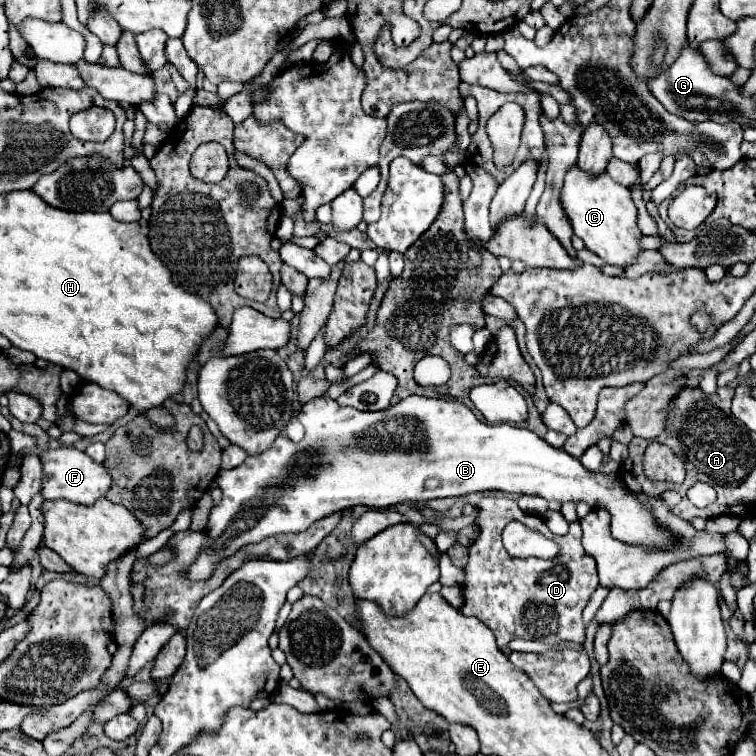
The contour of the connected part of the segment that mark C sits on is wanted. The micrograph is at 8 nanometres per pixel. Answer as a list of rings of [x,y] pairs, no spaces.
[[[574,164],[566,172],[564,186],[560,190],[560,204],[572,224],[574,234],[584,240],[590,252],[598,254],[608,264],[624,268],[640,252],[638,240],[642,238],[642,232],[636,226],[636,206],[632,202],[630,188],[614,182],[608,172],[592,176]]]

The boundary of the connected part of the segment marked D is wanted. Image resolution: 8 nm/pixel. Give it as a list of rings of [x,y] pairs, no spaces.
[[[484,496],[478,504],[476,524],[480,528],[478,538],[468,548],[470,562],[464,568],[466,582],[462,586],[464,608],[462,614],[478,618],[486,624],[504,648],[508,642],[522,638],[544,644],[556,644],[562,640],[584,642],[582,610],[594,590],[598,588],[596,562],[582,552],[582,548],[570,550],[562,546],[560,554],[552,560],[542,558],[510,558],[502,546],[502,530],[510,520],[520,520],[526,526],[542,532],[544,536],[556,536],[550,532],[540,516],[528,514],[518,508],[516,500],[508,496]]]

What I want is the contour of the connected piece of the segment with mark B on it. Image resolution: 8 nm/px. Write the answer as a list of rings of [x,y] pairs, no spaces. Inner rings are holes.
[[[320,396],[320,398],[314,398],[314,400],[310,400],[310,402],[306,402],[304,406],[302,406],[302,410],[298,412],[298,416],[296,416],[296,420],[300,422],[300,424],[304,424],[304,428],[306,428],[306,434],[304,434],[304,438],[300,440],[300,442],[292,442],[284,432],[274,440],[274,444],[268,448],[268,450],[264,450],[264,452],[260,452],[260,454],[256,454],[256,456],[248,456],[244,462],[242,462],[242,466],[236,466],[236,468],[232,468],[232,470],[220,470],[220,474],[218,474],[218,478],[216,478],[216,482],[218,482],[218,486],[222,488],[222,502],[220,504],[216,504],[216,506],[212,506],[212,510],[210,510],[210,518],[208,518],[208,526],[206,526],[206,532],[208,532],[208,544],[206,544],[206,550],[200,554],[200,558],[188,568],[188,578],[192,578],[192,580],[200,580],[200,578],[208,578],[208,574],[212,574],[212,570],[214,570],[214,564],[220,560],[220,558],[224,558],[224,556],[228,556],[228,554],[234,554],[240,546],[244,546],[244,544],[248,544],[248,542],[260,542],[260,540],[264,540],[264,538],[268,538],[268,536],[276,536],[276,534],[282,534],[282,532],[304,532],[304,530],[308,530],[314,522],[318,522],[320,518],[324,518],[324,516],[330,516],[330,514],[334,514],[334,512],[340,512],[340,510],[344,510],[344,508],[350,508],[350,506],[356,506],[356,504],[364,504],[364,506],[370,506],[370,508],[388,508],[388,506],[394,506],[394,504],[400,504],[400,502],[424,502],[424,500],[434,500],[434,498],[446,498],[446,496],[462,496],[462,494],[468,494],[468,492],[478,492],[478,490],[504,490],[504,492],[518,492],[518,494],[538,494],[538,496],[542,496],[542,498],[546,498],[546,500],[560,500],[560,502],[588,502],[590,506],[598,506],[598,508],[608,508],[608,512],[612,514],[612,536],[614,538],[618,538],[618,540],[622,540],[622,542],[636,542],[636,546],[644,546],[644,548],[670,548],[672,546],[672,536],[668,534],[668,532],[664,532],[664,530],[660,530],[658,526],[656,526],[656,522],[654,522],[654,516],[652,516],[652,512],[646,508],[646,506],[642,506],[634,496],[632,496],[632,492],[624,486],[624,482],[620,482],[620,476],[618,474],[602,474],[602,472],[590,472],[590,470],[586,470],[582,464],[580,464],[580,460],[576,460],[576,458],[572,458],[572,456],[568,456],[564,450],[558,450],[558,448],[552,448],[546,440],[542,440],[540,436],[536,436],[534,432],[530,432],[530,430],[524,430],[524,428],[516,428],[516,426],[510,426],[510,424],[484,424],[484,422],[480,422],[478,418],[476,418],[476,414],[470,410],[470,408],[466,408],[462,402],[456,402],[456,400],[436,400],[436,398],[424,398],[424,396],[408,396],[408,398],[404,398],[404,400],[400,400],[398,404],[394,404],[394,406],[390,406],[390,408],[386,408],[386,410],[380,410],[380,412],[360,412],[360,410],[354,410],[354,408],[346,408],[346,406],[338,406],[332,398],[328,398],[328,396]],[[394,416],[414,416],[414,418],[418,418],[420,422],[422,422],[422,432],[424,432],[424,440],[418,441],[419,446],[416,444],[417,441],[414,441],[409,447],[409,449],[404,449],[398,447],[398,445],[395,445],[396,447],[391,447],[391,443],[385,444],[385,443],[380,443],[379,445],[368,445],[366,443],[366,439],[370,434],[372,434],[372,426],[376,424],[376,422],[382,422],[382,420],[388,420],[388,418],[394,418]],[[350,448],[358,448],[358,464],[350,464],[350,466],[346,466],[344,464],[344,468],[340,466],[334,466],[334,464],[330,464],[330,466],[322,466],[322,460],[324,458],[348,458],[348,456],[334,456],[334,452],[350,452]],[[302,450],[316,450],[316,452],[320,452],[320,456],[322,456],[322,460],[320,460],[320,466],[318,466],[318,470],[316,472],[312,472],[310,476],[312,476],[312,492],[282,492],[282,490],[276,490],[276,492],[270,492],[268,488],[286,488],[286,486],[290,486],[292,484],[292,480],[294,478],[290,478],[290,468],[292,468],[292,460],[294,460],[294,456],[298,454],[298,452],[302,452]]]

